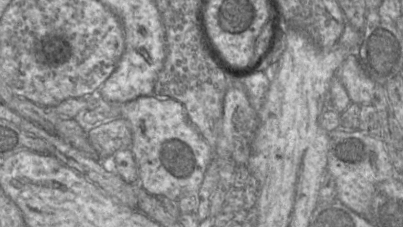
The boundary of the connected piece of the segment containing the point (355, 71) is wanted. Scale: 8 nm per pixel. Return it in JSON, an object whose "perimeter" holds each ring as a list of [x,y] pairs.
{"perimeter":[[[349,55],[336,71],[351,101],[358,105],[369,104],[375,94],[375,82],[362,69],[359,60]]]}

